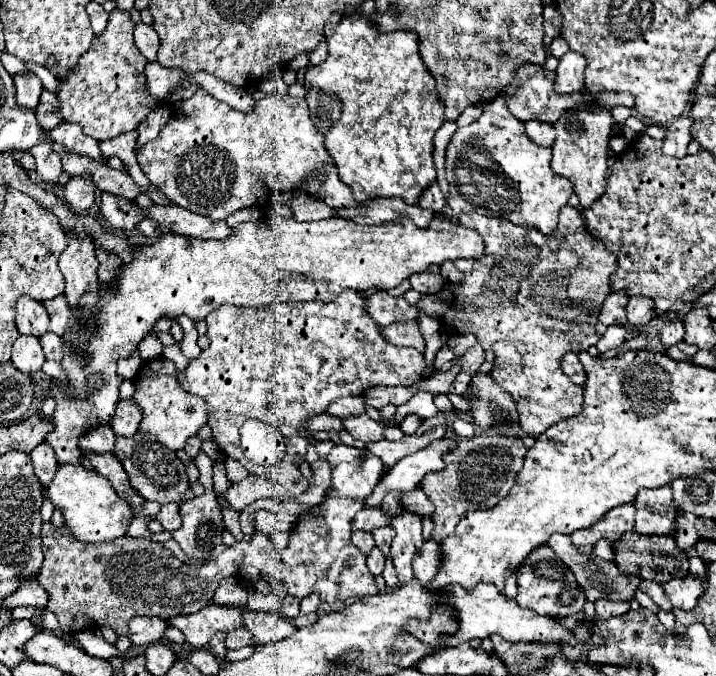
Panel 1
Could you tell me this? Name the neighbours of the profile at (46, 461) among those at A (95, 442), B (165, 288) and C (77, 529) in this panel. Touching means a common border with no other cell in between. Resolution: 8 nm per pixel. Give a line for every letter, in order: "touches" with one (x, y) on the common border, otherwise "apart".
A: apart
B: touches (52, 450)
C: touches (53, 476)

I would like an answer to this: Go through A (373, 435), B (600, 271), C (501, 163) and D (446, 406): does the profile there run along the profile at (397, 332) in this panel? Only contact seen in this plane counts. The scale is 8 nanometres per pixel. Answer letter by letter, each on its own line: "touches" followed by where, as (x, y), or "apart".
A: apart
B: touches (398, 322)
C: apart
D: apart

